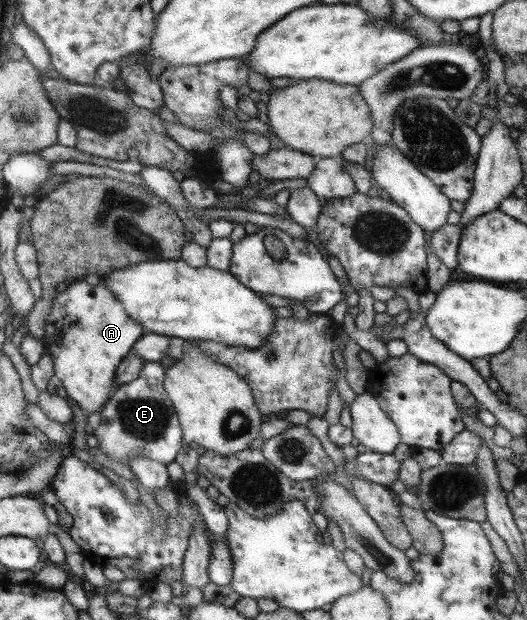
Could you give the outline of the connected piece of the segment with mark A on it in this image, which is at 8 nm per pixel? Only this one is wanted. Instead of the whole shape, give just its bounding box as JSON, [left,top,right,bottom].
[42,279,144,414]

